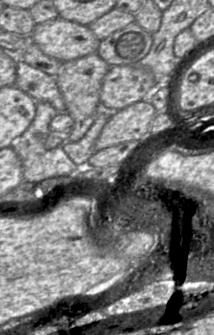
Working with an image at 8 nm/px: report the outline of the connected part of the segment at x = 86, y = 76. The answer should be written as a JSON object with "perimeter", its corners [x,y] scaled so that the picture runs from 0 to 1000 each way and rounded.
{"perimeter":[[[453,158],[318,185],[285,185],[257,239],[290,281],[308,334],[346,358],[318,424],[360,424],[383,415],[435,370],[449,334],[458,334],[477,242],[509,203],[514,197]]]}

